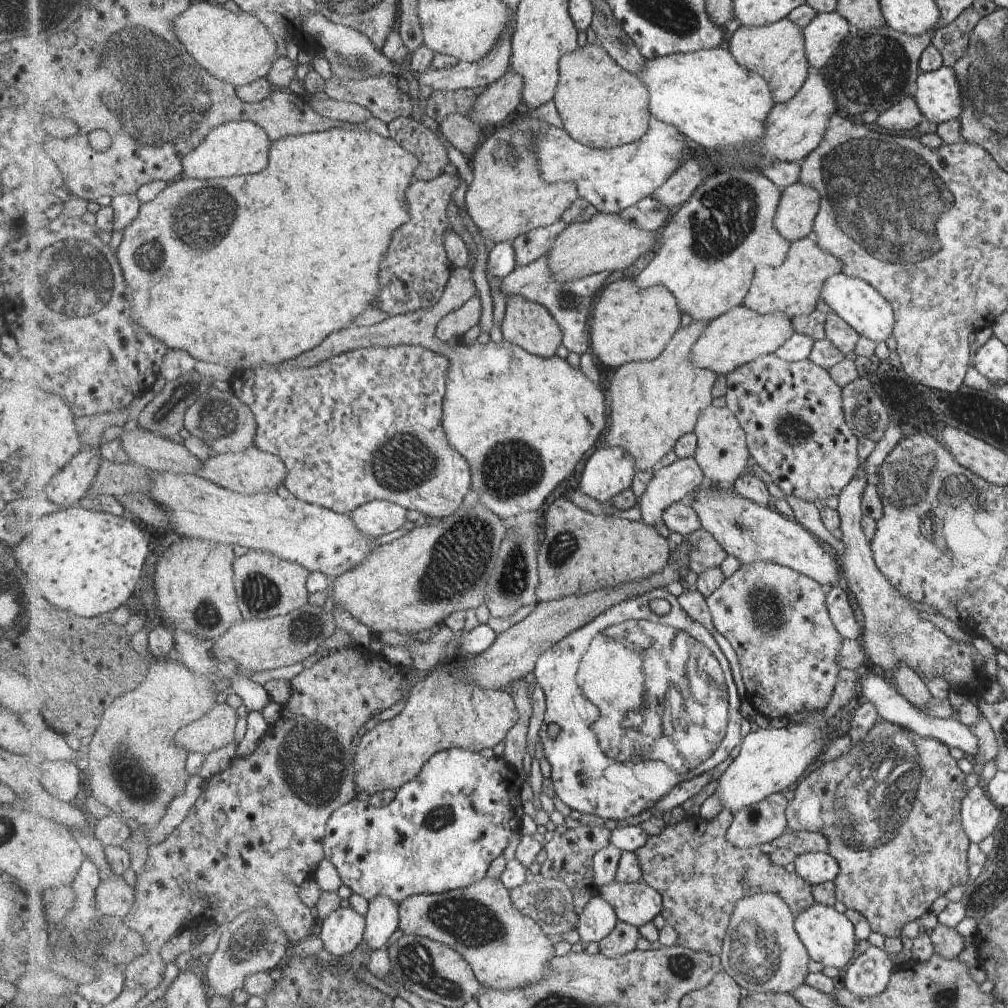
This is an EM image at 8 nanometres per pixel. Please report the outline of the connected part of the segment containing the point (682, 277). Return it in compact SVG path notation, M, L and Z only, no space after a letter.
M735 167L727 172L715 172L691 195L691 198L671 215L660 232L651 262L635 280L642 289L665 285L678 298L681 310L689 312L695 320L715 320L721 314L744 304L757 264L778 267L788 257L792 242L776 227L776 214L780 208L783 189L761 170Z

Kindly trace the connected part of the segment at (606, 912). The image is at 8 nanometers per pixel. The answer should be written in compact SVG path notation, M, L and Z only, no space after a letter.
M602 894L593 897L577 919L576 929L581 942L600 943L616 929L618 920L616 910Z

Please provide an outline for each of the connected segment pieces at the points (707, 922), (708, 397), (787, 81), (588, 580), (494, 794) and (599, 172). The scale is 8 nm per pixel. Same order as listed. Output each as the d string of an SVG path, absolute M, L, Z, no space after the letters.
M725 808L710 821L698 815L686 815L676 825L667 825L659 835L649 837L647 844L635 852L642 866L643 880L665 896L662 916L666 923L677 930L678 944L720 956L726 947L725 938L728 936L733 913L736 912L736 904L752 892L781 892L781 886L785 884L785 868L782 865L775 865L769 853L761 852L761 848L758 847L739 848L727 840L728 830L734 818L735 814Z
M691 322L681 327L659 357L628 362L620 366L607 392L611 413L600 445L623 447L636 460L636 472L658 468L659 460L674 450L681 437L693 433L701 413L713 404L713 386L719 373L704 369L692 359L696 342L704 336L709 322Z
M789 17L762 27L739 26L728 39L727 46L737 61L769 81L776 104L789 102L808 80L811 64L806 54L804 27Z
M565 495L549 507L544 508L546 536L538 550L538 569L540 583L537 594L541 601L552 601L566 596L580 595L600 591L626 582L640 581L651 578L652 574L660 573L670 561L672 548L667 537L663 538L653 526L643 519L640 521L618 518L614 515L601 516L591 514L571 502Z
M457 747L454 749L447 749L437 753L427 765L421 769L419 776L412 781L404 784L395 793L395 798L386 806L375 808L371 806L368 801L361 801L353 799L351 802L345 804L340 809L337 809L332 817L328 820L327 834L324 836L324 851L326 858L331 860L340 872L342 882L341 888L337 891L339 898L348 898L350 894L356 893L363 896L370 902L372 898L379 895L387 895L401 904L405 899L418 894L427 893L444 893L453 889L464 889L473 886L476 882L483 880L487 876L489 866L493 864L493 860L497 860L499 856L503 856L505 848L511 842L513 832L519 830L521 826L521 786L523 786L524 778L517 770L514 770L507 762L504 756L485 758L483 754L477 751Z
M652 117L644 137L610 149L587 146L574 139L567 130L550 126L538 135L536 151L546 181L577 183L581 199L589 200L601 213L621 215L626 208L653 197L683 166L689 144L678 126Z

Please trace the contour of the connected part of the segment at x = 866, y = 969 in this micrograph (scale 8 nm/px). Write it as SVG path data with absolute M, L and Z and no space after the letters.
M870 945L848 967L844 984L854 995L877 996L887 986L894 964L888 953Z

